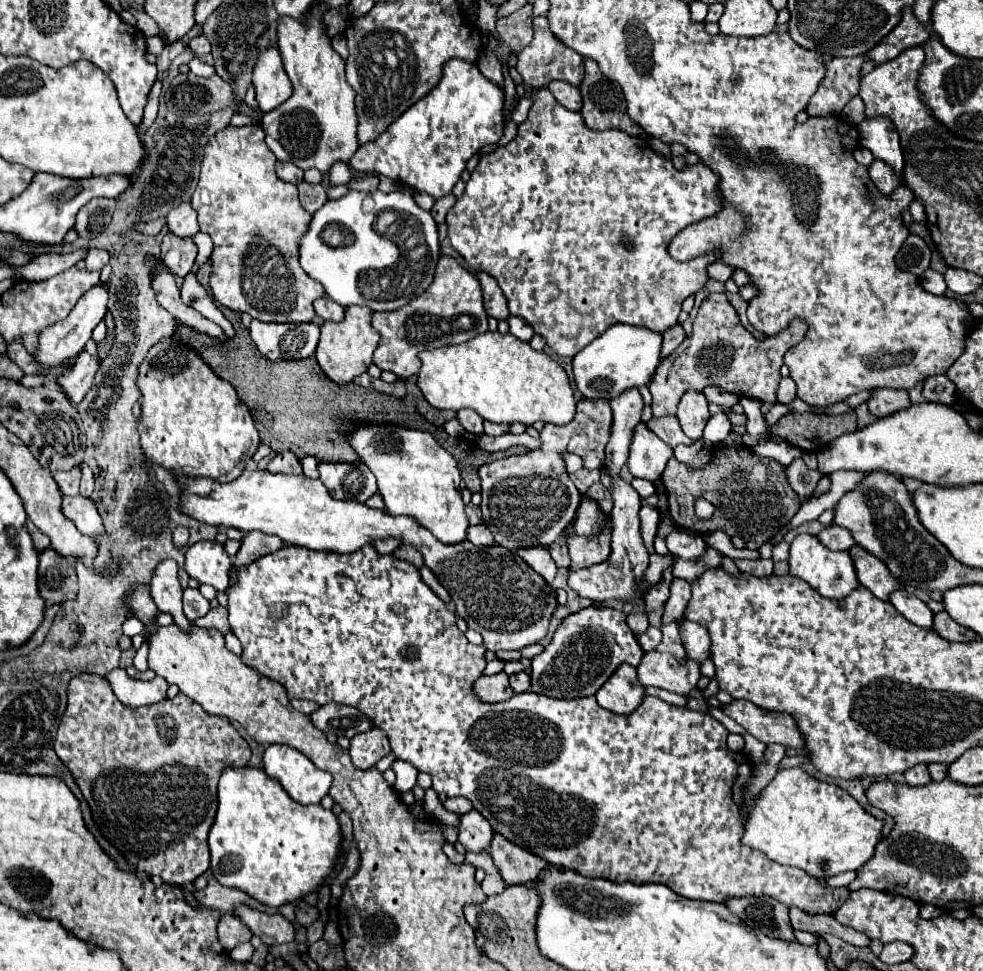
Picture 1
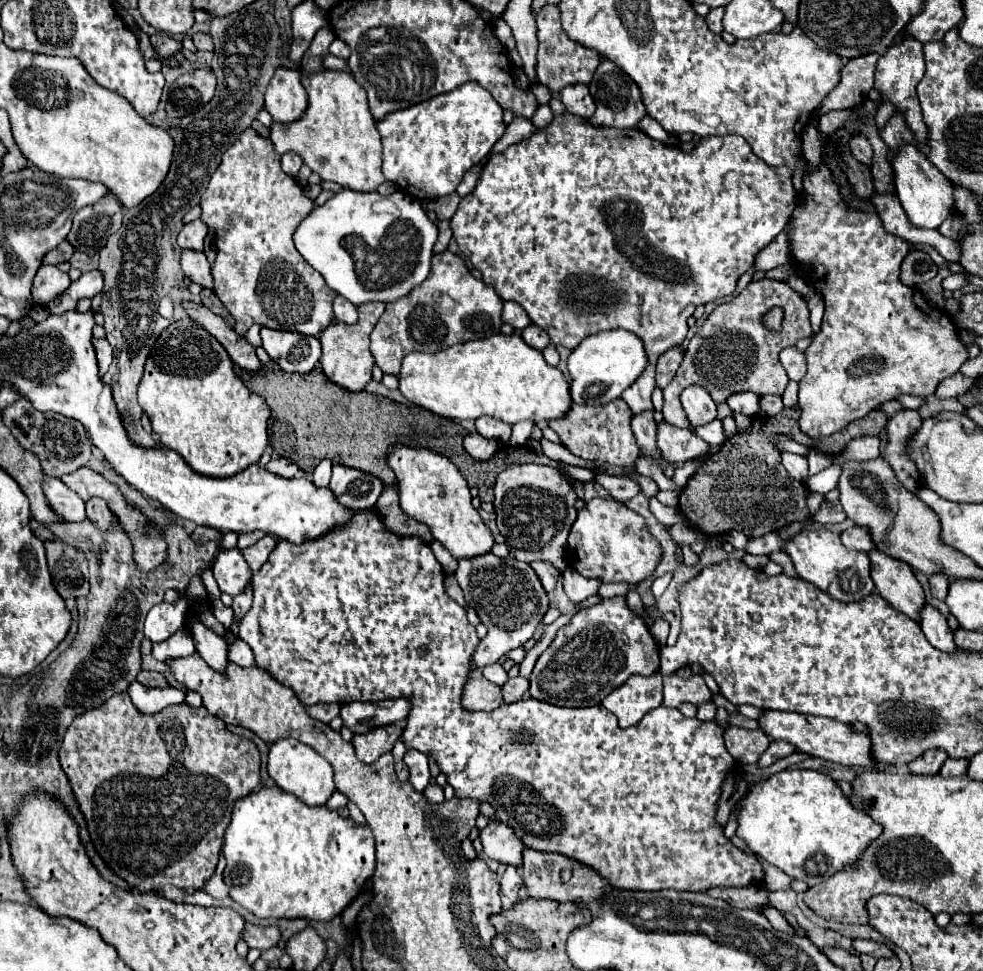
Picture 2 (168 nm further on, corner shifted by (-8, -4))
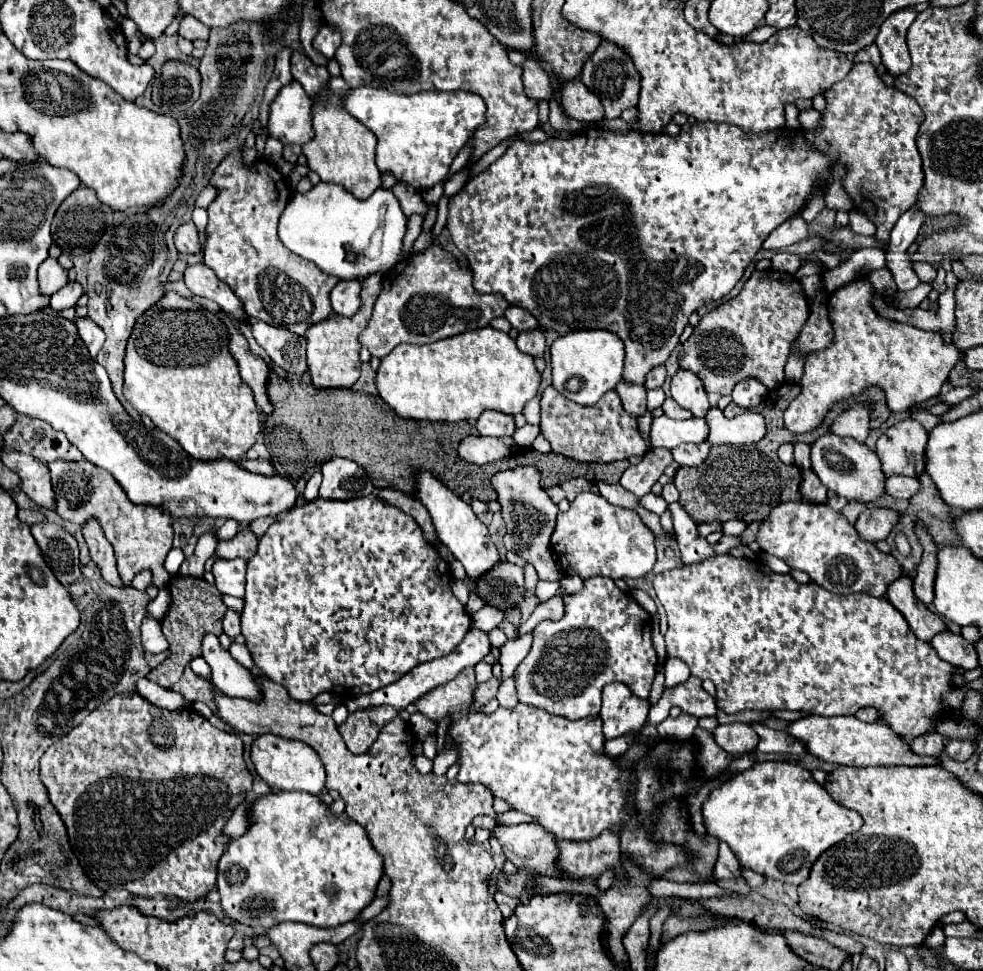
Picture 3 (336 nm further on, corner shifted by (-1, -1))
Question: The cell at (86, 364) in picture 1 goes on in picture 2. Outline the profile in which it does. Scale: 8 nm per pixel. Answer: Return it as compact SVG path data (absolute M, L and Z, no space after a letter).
M92 339L94 349L96 349L96 357L98 357L98 367L100 367L100 377L108 371L110 363L112 363L112 347L106 339Z

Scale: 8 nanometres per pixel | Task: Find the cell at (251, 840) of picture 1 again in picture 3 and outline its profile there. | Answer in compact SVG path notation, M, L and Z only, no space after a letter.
M279 792L279 794L261 796L259 800L253 802L251 812L253 812L253 824L251 824L249 832L245 832L241 838L231 840L225 848L225 854L221 856L221 862L219 862L217 890L221 894L221 908L223 908L227 918L231 918L233 922L239 922L239 924L247 924L247 926L257 928L257 930L269 930L281 922L287 922L287 920L311 924L317 928L335 928L335 926L341 926L345 922L353 922L363 912L363 908L367 908L373 902L377 884L383 876L383 858L369 842L365 830L355 820L351 820L347 814L333 814L317 796L307 794L307 792Z

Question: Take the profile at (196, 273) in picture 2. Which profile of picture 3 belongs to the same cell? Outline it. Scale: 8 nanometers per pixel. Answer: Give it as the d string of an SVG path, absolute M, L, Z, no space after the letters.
M193 264L185 270L185 284L195 296L209 298L219 304L219 308L237 320L245 322L249 316L243 310L243 302L235 296L235 292L225 284L219 282L215 272L205 264Z

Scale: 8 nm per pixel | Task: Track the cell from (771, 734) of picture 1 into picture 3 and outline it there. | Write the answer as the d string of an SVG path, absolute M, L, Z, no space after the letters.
M807 716L797 722L791 722L787 728L791 736L805 742L807 750L815 754L817 758L841 766L933 766L939 764L937 758L931 756L919 756L911 750L907 742L899 734L893 732L883 720L877 720L873 724L861 722L855 716Z

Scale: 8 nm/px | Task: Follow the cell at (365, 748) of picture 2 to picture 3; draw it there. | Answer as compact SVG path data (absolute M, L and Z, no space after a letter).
M371 706L349 714L347 720L339 724L339 732L353 754L363 754L377 740L381 726L387 724L387 720L393 720L395 716L397 710L393 706Z

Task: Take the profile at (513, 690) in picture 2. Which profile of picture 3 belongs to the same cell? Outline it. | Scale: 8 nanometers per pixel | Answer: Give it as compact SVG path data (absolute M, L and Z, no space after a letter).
M491 678L491 680L483 682L483 684L477 684L475 692L473 692L473 702L469 706L469 712L477 712L477 708L485 706L491 698L495 698L497 688L499 688L499 680L497 678Z

